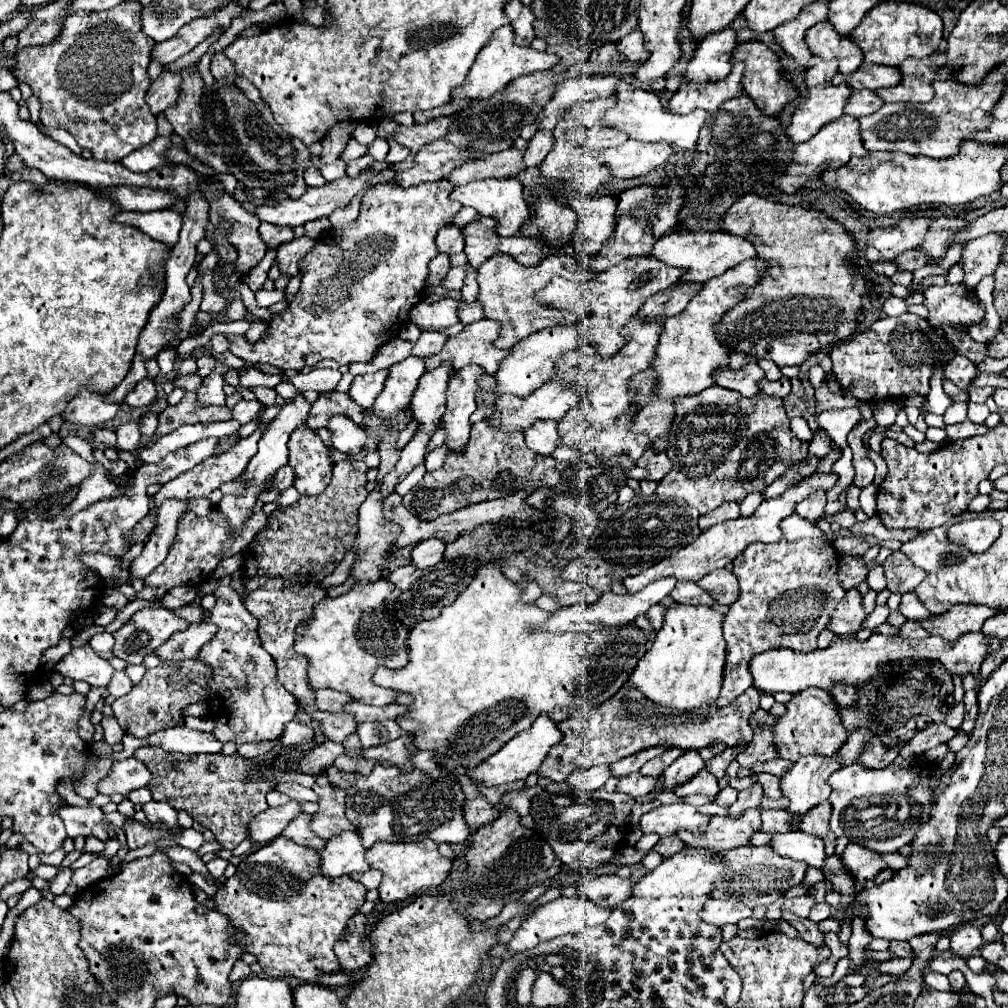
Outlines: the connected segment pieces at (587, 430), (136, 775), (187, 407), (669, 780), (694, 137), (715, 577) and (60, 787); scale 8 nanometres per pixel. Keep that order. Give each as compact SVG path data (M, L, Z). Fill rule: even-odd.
M575 406L575 408L571 408L565 416L563 416L563 420L559 422L559 434L561 434L561 444L563 446L581 446L581 450L585 450L585 452L593 452L597 458L601 458L601 460L607 460L607 458L611 458L613 454L621 454L621 452L625 452L625 454L629 454L633 460L635 458L639 458L639 456L643 456L643 452L645 452L645 448L647 446L651 446L651 440L645 436L645 434L635 434L635 432L631 432L631 422L633 422L633 414L637 412L637 406L633 406L633 410L627 414L627 416L623 416L623 418L619 418L615 424L611 424L609 428L603 428L603 430L593 430L589 424L587 424L587 420L585 420L585 416L583 416L583 410L579 408L579 406Z
M127 758L121 762L113 764L111 776L107 776L101 784L99 784L99 792L101 794L121 794L127 796L129 792L147 786L153 780L153 772L139 762L137 758Z
M185 392L183 400L175 406L167 406L159 414L159 426L153 436L145 438L145 446L151 446L157 438L177 430L183 424L197 424L197 422L221 422L231 418L231 408L227 406L203 406L197 398L197 392Z
M687 750L681 758L677 758L665 772L663 772L663 788L673 792L679 784L691 780L699 770L705 768L705 762L697 754L697 750Z
M621 82L617 86L617 96L619 96L617 108L609 110L607 120L615 128L627 132L633 140L639 140L639 142L669 142L669 144L673 144L673 146L677 146L681 150L695 150L697 148L699 132L703 128L703 124L699 124L701 110L697 110L697 112L693 112L689 116L671 114L661 106L659 98L653 92L637 88L637 86L627 84L627 82Z
M727 570L711 572L709 576L701 578L701 588L711 592L719 604L731 606L739 596L739 582L737 578Z
M65 778L59 784L57 784L57 792L65 798L67 804L74 805L74 806L87 806L89 801L81 796L79 796L72 787L72 781L69 780L70 778ZM64 786L67 786L64 788Z

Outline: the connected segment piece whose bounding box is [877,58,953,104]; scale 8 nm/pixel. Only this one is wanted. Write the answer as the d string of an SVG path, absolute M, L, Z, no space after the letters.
M927 58L923 60L905 60L899 64L901 70L901 84L893 86L893 88L881 88L877 90L877 94L885 100L885 102L929 102L933 100L933 80L939 78L949 78L951 76L951 68L939 68L939 66L927 66Z

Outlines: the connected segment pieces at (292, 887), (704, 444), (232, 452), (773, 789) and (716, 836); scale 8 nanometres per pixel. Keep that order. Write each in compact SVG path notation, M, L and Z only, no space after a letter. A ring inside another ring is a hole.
M279 836L237 866L237 872L217 890L215 902L217 910L247 934L245 950L257 956L267 976L289 974L317 982L321 974L341 970L333 948L347 934L347 922L365 902L365 894L365 886L349 876L325 876L317 850Z
M709 386L707 390L695 396L683 396L681 402L677 402L677 416L673 418L667 438L667 456L673 462L673 470L659 480L655 494L681 498L689 506L695 506L699 514L707 514L723 502L741 502L751 492L763 492L773 480L777 480L777 476L781 476L781 472L785 472L785 468L789 468L789 464L795 464L807 452L809 444L801 442L789 428L789 418L781 398L767 394L745 398L733 390Z
M261 422L259 428L257 428L251 436L241 438L241 440L239 440L235 446L231 446L225 454L221 454L221 456L211 456L211 458L199 462L195 468L187 470L185 474L181 474L181 476L173 478L171 482L163 484L161 490L153 496L153 498L155 498L155 506L161 504L161 500L165 500L165 498L179 498L179 500L181 500L181 498L209 498L211 492L217 490L223 482L233 482L233 480L235 480L237 476L241 476L241 472L247 468L249 460L257 454L257 442L259 442L259 438L263 436L263 432L265 432L267 426L269 426L269 422Z
M753 774L753 780L755 782L761 782L763 788L765 788L765 796L777 800L781 798L781 778L777 776L771 776L771 774Z
M761 808L745 810L739 818L713 816L707 824L705 834L693 836L689 832L677 832L677 836L689 848L711 848L711 850L731 850L749 844L753 834L761 828Z

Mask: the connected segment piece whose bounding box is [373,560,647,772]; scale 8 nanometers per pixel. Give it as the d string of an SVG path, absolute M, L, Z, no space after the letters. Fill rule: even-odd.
M491 560L489 564L481 566L477 570L477 576L475 580L469 584L469 588L465 592L461 592L457 596L457 600L449 606L445 606L441 610L441 614L433 620L423 620L419 622L411 634L409 634L409 664L397 672L387 672L387 668L377 668L375 676L373 676L373 682L377 682L379 686L385 686L385 688L393 688L397 692L411 692L415 696L415 702L409 706L409 714L405 716L399 716L397 722L401 718L409 718L415 728L413 728L413 734L415 734L415 744L421 748L421 750L435 750L437 752L437 762L441 762L441 766L445 766L447 770L451 772L463 772L461 768L465 766L473 766L473 764L479 764L481 760L489 758L489 754L497 752L497 748L501 748L507 740L511 740L517 732L529 728L535 720L535 716L539 714L547 714L553 722L561 722L561 720L567 720L575 714L577 708L595 708L599 704L603 704L605 700L613 698L615 692L625 684L625 676L629 676L629 672L633 672L633 668L637 666L637 662L641 660L641 656L645 654L645 634L643 630L639 630L637 626L619 626L619 628L601 628L597 632L591 632L589 636L583 636L581 632L547 632L543 628L545 620L549 620L551 615L560 609L556 599L547 599L547 595L543 594L535 602L531 604L525 604L521 602L521 594L523 594L523 586L509 580L503 570L501 570L501 562L499 560Z

